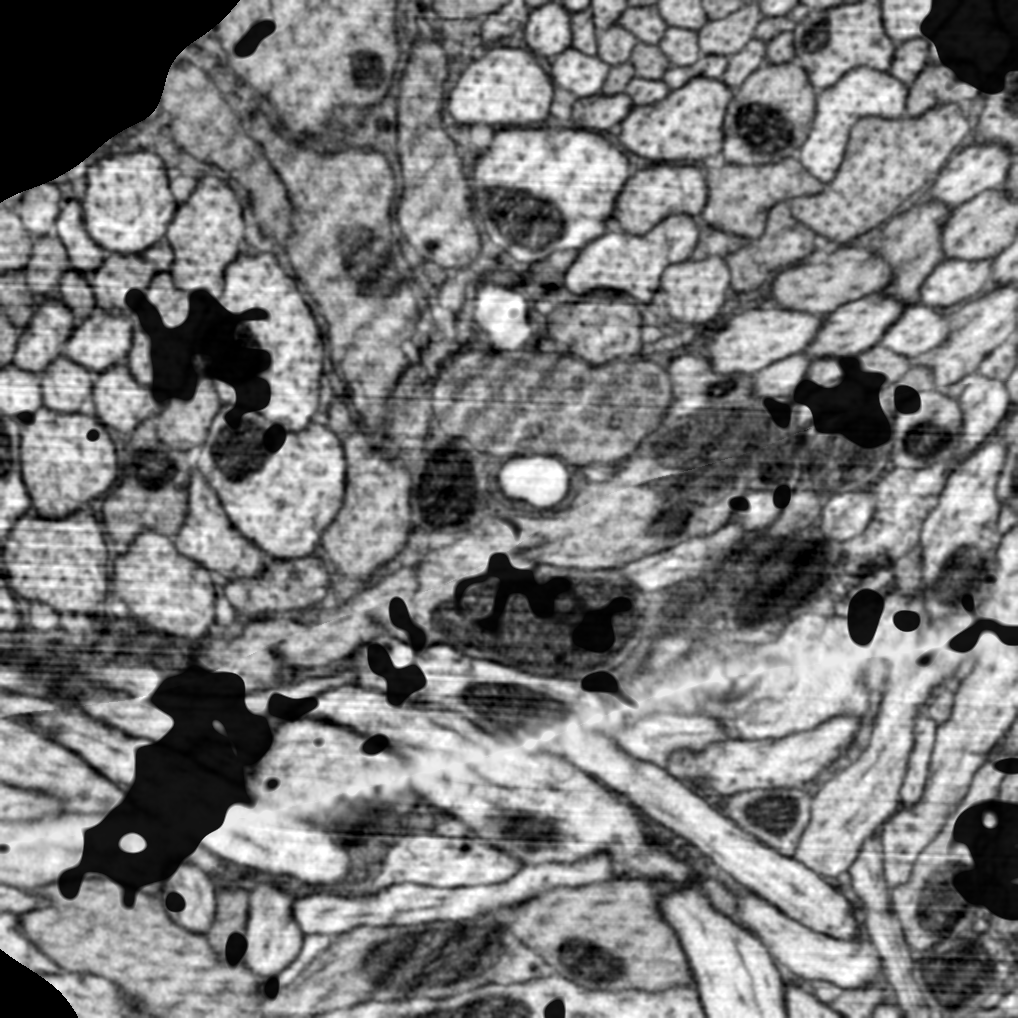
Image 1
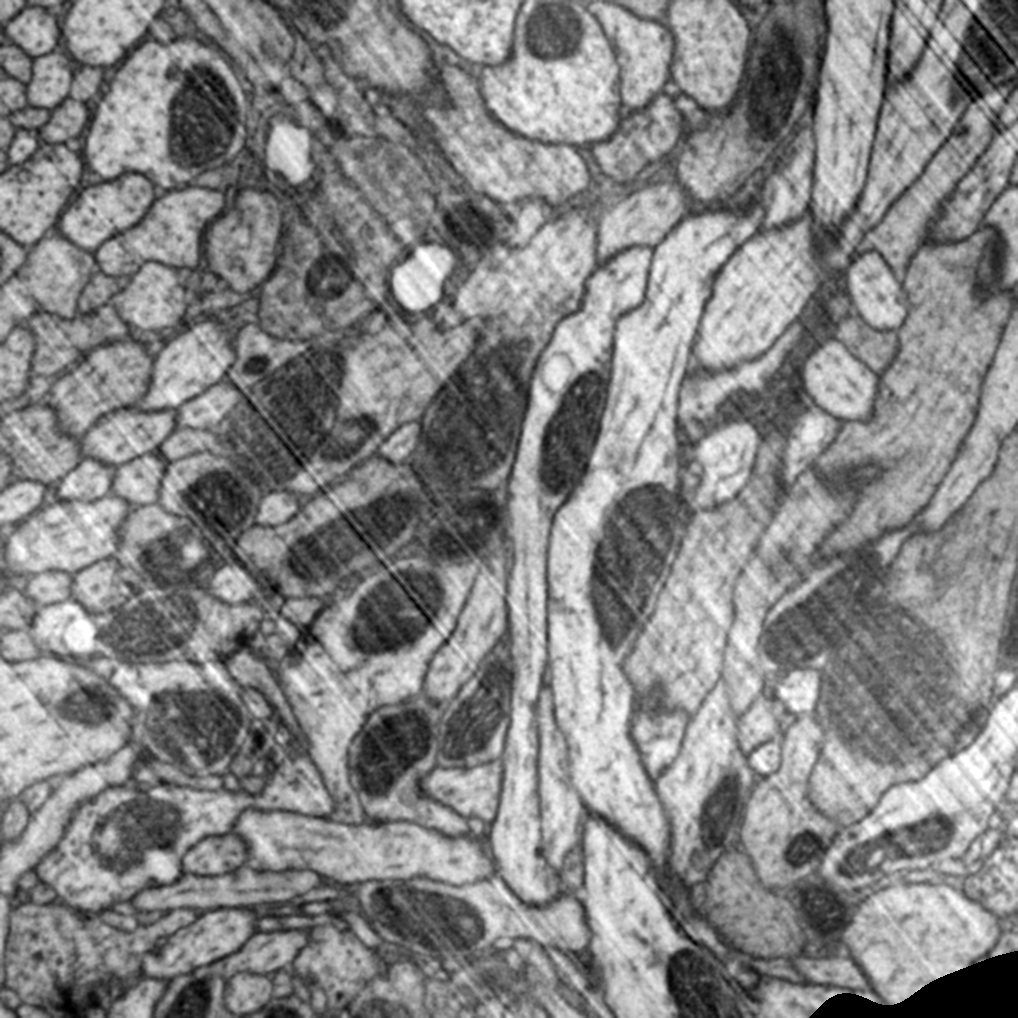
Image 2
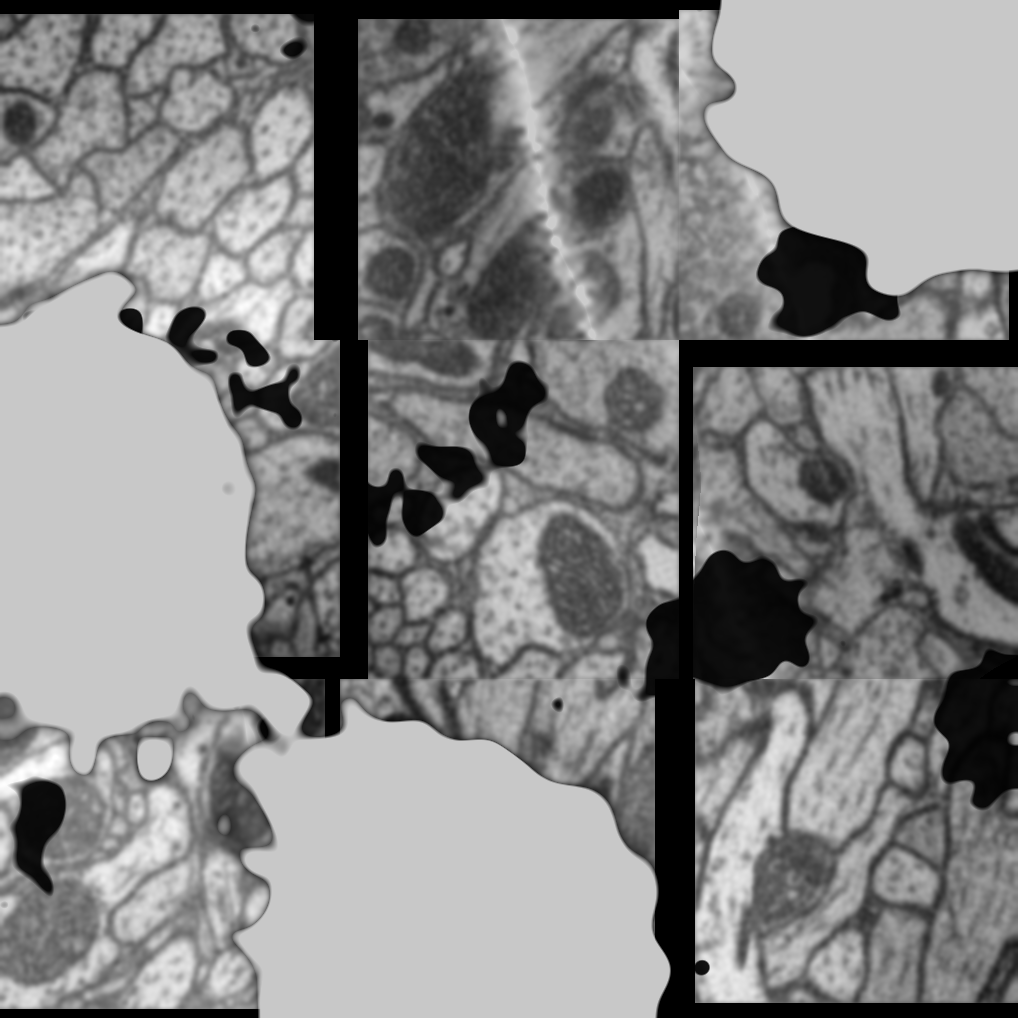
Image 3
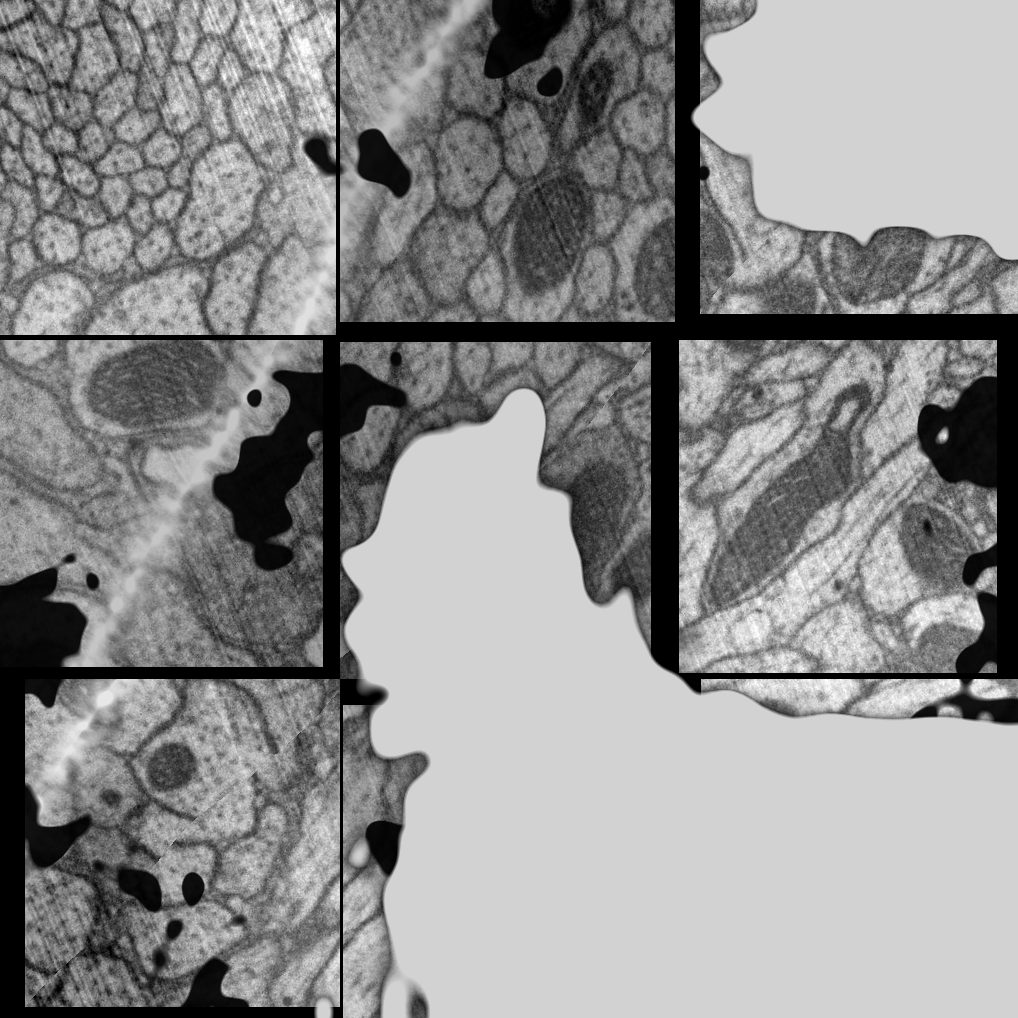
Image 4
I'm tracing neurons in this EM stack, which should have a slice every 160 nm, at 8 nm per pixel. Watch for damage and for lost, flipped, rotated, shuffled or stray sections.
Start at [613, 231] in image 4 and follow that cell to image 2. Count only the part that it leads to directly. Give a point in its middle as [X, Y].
[47, 588]

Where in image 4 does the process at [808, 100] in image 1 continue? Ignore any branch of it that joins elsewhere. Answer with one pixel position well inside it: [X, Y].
[262, 109]

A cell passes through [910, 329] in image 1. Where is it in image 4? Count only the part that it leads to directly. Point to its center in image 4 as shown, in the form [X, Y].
[485, 290]

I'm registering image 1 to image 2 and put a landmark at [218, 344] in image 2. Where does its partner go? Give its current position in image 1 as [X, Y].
[688, 355]

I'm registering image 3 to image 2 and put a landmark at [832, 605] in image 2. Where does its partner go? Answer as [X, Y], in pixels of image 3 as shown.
[609, 781]

